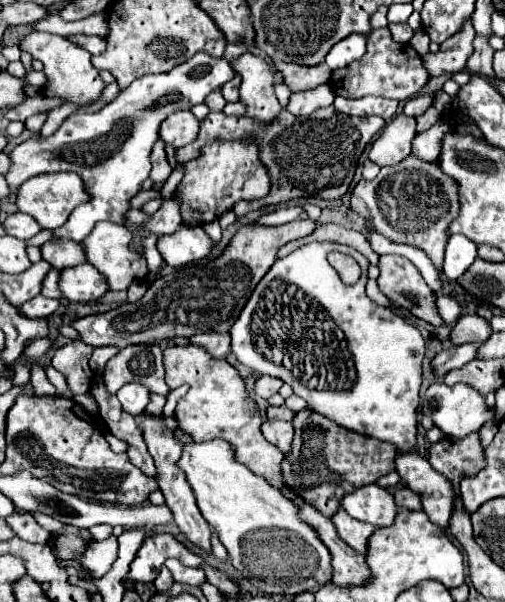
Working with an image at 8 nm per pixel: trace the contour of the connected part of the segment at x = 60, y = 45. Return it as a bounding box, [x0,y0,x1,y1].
[20,31,106,105]

